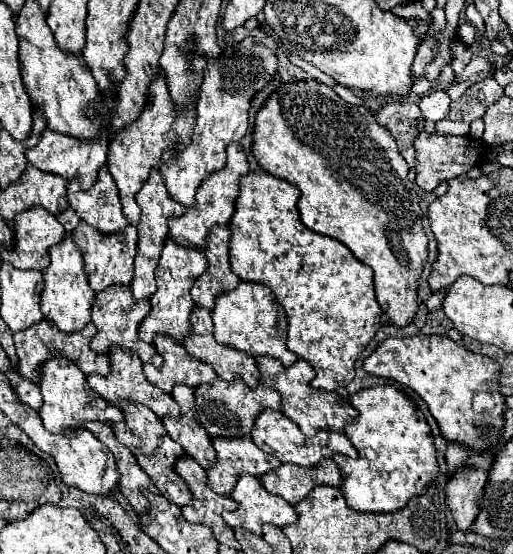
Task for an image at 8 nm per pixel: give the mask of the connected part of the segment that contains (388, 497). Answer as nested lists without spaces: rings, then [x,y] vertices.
[[[381,385],[381,387],[369,387],[363,391],[357,391],[347,397],[347,403],[351,403],[357,409],[357,419],[351,421],[345,427],[345,435],[353,441],[359,457],[349,459],[334,455],[333,459],[341,469],[341,493],[345,497],[345,503],[363,513],[391,513],[395,509],[401,509],[407,505],[407,501],[415,495],[421,495],[427,485],[437,477],[437,459],[435,459],[435,445],[431,437],[431,429],[425,421],[425,415],[393,385]]]

